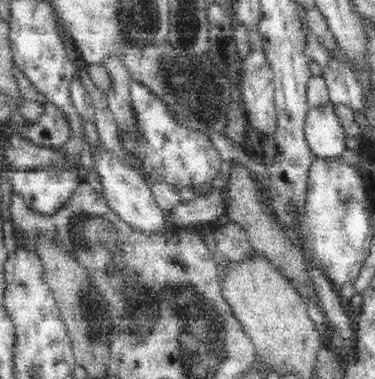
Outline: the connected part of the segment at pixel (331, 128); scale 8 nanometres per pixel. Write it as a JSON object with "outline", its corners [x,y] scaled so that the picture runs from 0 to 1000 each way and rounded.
{"outline":[[[888,272],[872,274],[859,285],[824,285],[808,314],[808,369],[819,380],[821,398],[840,420],[880,420],[912,409],[923,396],[920,385],[920,348],[899,317],[899,306],[888,301]]]}

